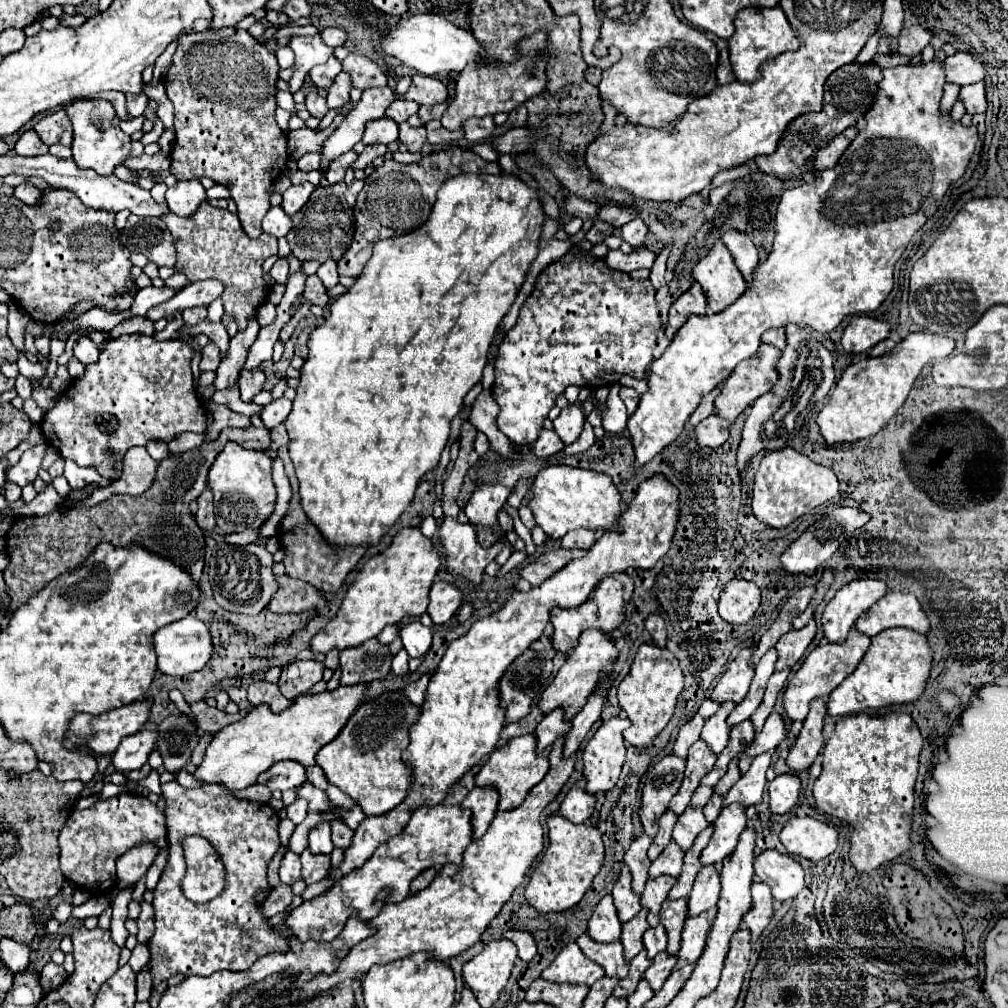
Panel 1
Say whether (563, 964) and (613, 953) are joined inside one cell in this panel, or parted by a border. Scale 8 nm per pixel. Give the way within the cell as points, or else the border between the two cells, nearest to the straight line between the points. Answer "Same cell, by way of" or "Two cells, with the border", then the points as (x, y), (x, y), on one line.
Two cells, with the border (576, 942), (587, 958), (590, 958), (595, 964), (599, 964), (603, 968), (605, 971), (604, 976)

